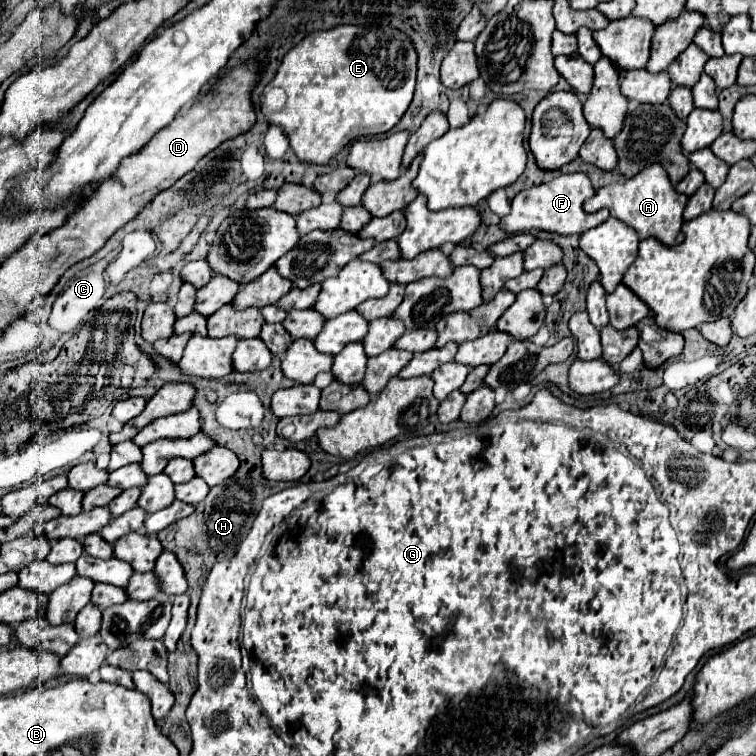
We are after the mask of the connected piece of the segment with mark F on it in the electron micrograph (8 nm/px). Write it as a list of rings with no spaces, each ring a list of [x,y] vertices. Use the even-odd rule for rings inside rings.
[[[571,173],[571,175],[561,175],[555,177],[549,183],[535,185],[531,189],[519,191],[511,203],[511,213],[505,215],[499,223],[499,227],[507,233],[525,233],[531,229],[543,229],[543,231],[553,231],[553,233],[585,233],[591,227],[597,227],[609,217],[609,209],[601,209],[597,213],[585,213],[583,211],[583,201],[593,197],[595,189],[591,185],[591,179],[585,173]]]

